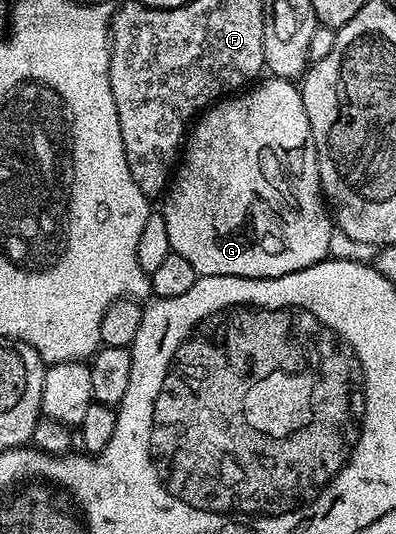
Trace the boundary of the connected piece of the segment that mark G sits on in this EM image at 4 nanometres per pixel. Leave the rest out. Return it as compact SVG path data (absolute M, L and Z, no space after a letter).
M269 76L236 94L230 94L212 104L196 117L191 131L183 144L179 163L171 176L171 183L164 193L165 205L159 208L163 222L167 222L167 238L171 241L171 251L187 258L191 266L195 266L198 277L203 276L246 276L247 278L279 278L283 274L295 274L299 270L307 270L307 266L315 266L329 256L331 234L335 230L330 209L321 190L317 151L313 145L311 122L307 118L307 110L303 106L301 89L294 81L280 80L278 76Z

